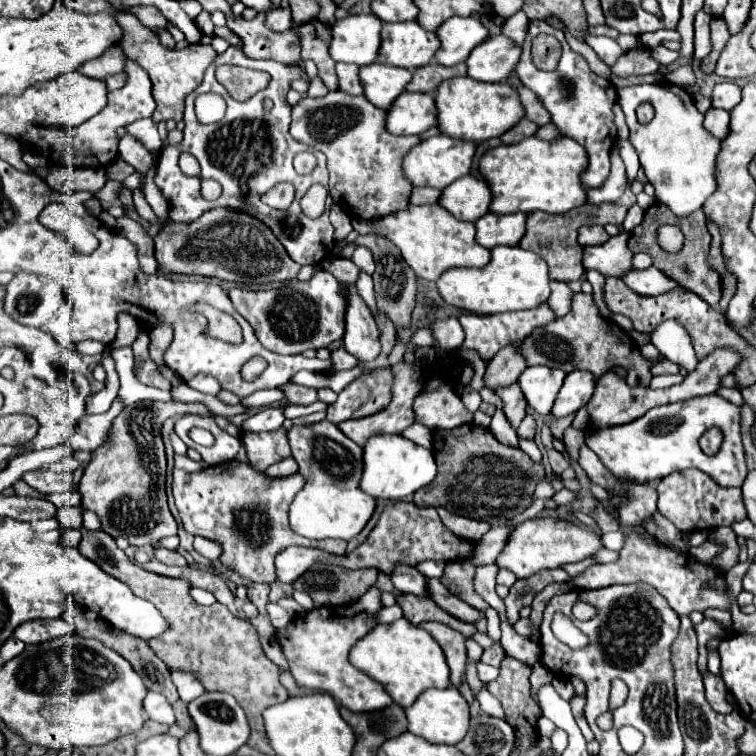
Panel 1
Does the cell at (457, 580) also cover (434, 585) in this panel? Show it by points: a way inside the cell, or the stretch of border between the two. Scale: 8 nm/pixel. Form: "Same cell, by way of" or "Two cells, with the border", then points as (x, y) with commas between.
Two cells, with the border (440, 578), (440, 581), (444, 583), (452, 595), (456, 595), (458, 599), (464, 600), (468, 605), (484, 613)

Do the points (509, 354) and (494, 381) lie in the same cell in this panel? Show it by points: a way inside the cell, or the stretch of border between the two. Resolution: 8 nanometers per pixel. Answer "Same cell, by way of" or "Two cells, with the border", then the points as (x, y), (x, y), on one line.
Same cell, by way of (509, 368)

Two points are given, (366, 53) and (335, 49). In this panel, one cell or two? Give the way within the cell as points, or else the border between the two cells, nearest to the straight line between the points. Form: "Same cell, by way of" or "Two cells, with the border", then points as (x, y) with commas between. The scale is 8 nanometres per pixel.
Same cell, by way of (351, 52)

